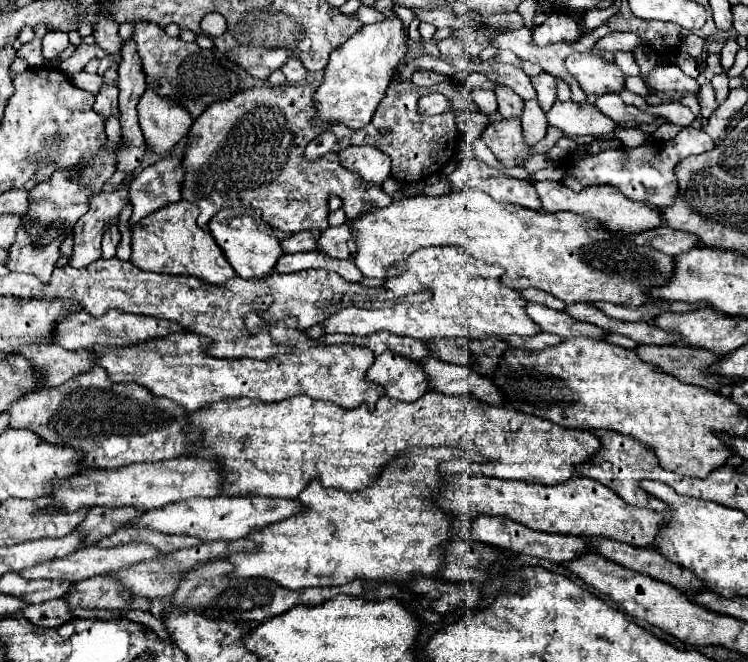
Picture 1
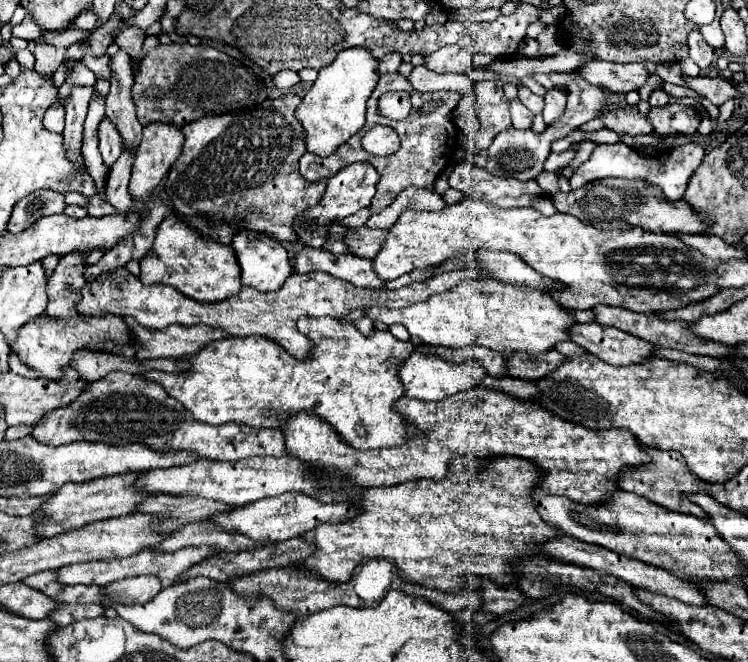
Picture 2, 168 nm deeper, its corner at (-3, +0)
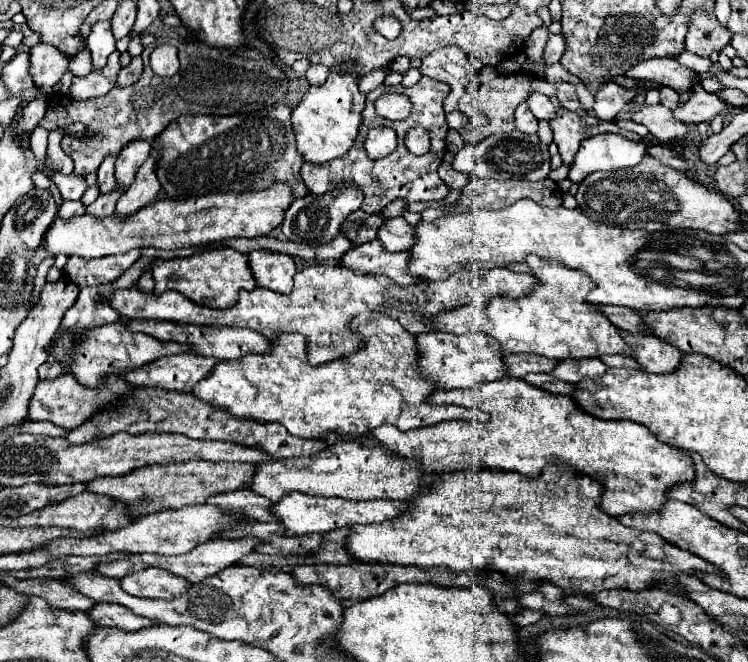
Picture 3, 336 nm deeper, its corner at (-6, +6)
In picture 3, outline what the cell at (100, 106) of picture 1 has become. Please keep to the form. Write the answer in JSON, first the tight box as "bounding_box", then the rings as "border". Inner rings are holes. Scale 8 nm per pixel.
{"bounding_box":[97,157,115,195],"border":[[[107,157],[107,161],[103,161],[103,165],[97,171],[97,183],[99,183],[99,195],[107,195],[113,193],[115,189],[115,175],[113,175],[113,165],[115,165],[115,157]]]}

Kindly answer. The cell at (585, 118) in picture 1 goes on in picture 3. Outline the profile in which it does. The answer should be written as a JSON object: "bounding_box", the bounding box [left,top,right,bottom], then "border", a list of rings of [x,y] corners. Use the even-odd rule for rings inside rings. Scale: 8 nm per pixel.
{"bounding_box":[633,105,689,145],"border":[[[643,105],[639,111],[633,111],[633,121],[645,125],[649,133],[663,145],[683,143],[689,133],[689,127],[675,119],[673,113],[663,105]]]}

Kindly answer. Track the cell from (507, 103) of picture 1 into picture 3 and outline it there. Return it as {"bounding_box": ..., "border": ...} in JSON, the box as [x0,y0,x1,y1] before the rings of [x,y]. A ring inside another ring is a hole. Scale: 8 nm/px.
{"bounding_box":[515,103,537,133],"border":[[[521,103],[515,111],[515,127],[521,133],[537,133],[537,119],[531,113],[531,109],[527,107],[527,103]]]}

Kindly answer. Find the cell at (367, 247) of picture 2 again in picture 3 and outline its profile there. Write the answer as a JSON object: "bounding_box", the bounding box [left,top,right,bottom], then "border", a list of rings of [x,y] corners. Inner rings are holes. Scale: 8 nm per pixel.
{"bounding_box":[379,217,417,251],"border":[[[393,217],[379,229],[379,241],[387,251],[409,251],[417,241],[415,227],[403,217]]]}

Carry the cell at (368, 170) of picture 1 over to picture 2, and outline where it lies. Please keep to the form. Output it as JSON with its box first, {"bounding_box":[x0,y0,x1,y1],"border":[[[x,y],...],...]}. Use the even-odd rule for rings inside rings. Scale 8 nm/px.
{"bounding_box":[294,161,380,247],"border":[[[366,161],[350,163],[350,165],[342,167],[332,179],[328,179],[326,193],[324,193],[322,201],[316,207],[310,207],[300,219],[296,219],[294,231],[300,235],[300,241],[310,247],[322,247],[326,241],[326,235],[328,235],[328,225],[360,211],[362,207],[368,207],[376,193],[378,181],[380,181],[380,173],[374,169],[374,165],[370,165]]]}

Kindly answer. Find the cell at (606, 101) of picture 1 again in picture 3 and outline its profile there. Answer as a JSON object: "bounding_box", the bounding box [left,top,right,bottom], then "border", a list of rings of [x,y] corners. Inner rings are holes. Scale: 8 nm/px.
{"bounding_box":[673,87,729,125],"border":[[[695,87],[691,97],[685,103],[681,103],[673,113],[675,113],[675,117],[683,119],[687,125],[697,125],[701,121],[709,123],[715,115],[725,113],[727,107],[729,107],[729,103],[725,99],[721,99],[719,95],[707,93],[705,89]]]}

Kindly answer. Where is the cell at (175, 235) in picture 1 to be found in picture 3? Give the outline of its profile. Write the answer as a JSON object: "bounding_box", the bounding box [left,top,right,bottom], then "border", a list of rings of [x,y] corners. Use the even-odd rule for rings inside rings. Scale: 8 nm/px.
{"bounding_box":[153,249,257,309],"border":[[[201,249],[199,253],[185,257],[185,259],[171,259],[171,261],[155,261],[153,265],[153,279],[155,279],[155,295],[161,295],[161,291],[179,291],[187,299],[191,299],[197,305],[213,307],[213,309],[227,309],[237,303],[237,295],[241,289],[253,291],[257,287],[257,281],[249,269],[247,255],[229,249]]]}

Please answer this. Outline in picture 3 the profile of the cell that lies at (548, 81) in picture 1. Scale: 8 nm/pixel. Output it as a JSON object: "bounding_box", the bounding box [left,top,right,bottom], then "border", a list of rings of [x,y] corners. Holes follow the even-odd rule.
{"bounding_box":[551,109,642,165],"border":[[[559,109],[559,117],[551,121],[551,129],[555,135],[555,143],[559,147],[559,155],[563,159],[563,165],[573,165],[575,153],[579,149],[579,143],[587,137],[599,135],[599,133],[617,133],[634,141],[642,141],[642,138],[632,132],[617,127],[613,121],[599,121],[597,117],[577,117],[575,113],[567,109]]]}

